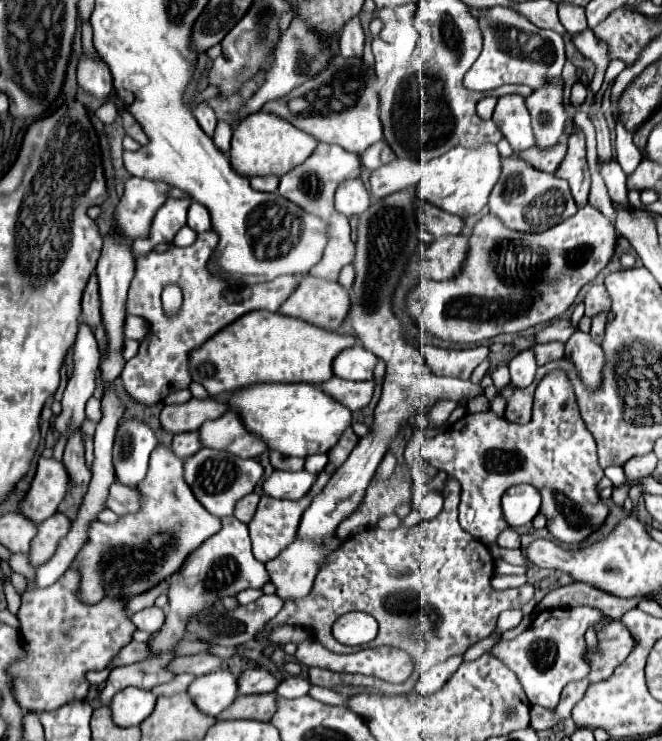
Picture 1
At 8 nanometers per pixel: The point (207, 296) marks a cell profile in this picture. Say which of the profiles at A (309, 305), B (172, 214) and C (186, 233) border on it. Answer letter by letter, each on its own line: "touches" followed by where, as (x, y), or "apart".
A: touches (290, 294)
B: touches (144, 253)
C: touches (186, 246)

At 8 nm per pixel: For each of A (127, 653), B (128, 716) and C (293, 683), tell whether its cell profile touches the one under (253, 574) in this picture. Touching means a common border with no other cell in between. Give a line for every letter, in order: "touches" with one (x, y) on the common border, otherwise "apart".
A: touches (135, 662)
B: touches (115, 694)
C: apart

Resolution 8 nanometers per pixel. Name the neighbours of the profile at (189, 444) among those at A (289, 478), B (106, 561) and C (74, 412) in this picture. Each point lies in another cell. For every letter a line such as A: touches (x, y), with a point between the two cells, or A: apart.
A: apart
B: touches (175, 454)
C: apart

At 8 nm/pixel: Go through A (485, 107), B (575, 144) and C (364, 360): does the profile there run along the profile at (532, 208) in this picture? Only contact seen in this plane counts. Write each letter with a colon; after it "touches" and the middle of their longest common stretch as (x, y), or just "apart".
A: apart
B: touches (569, 188)
C: apart

